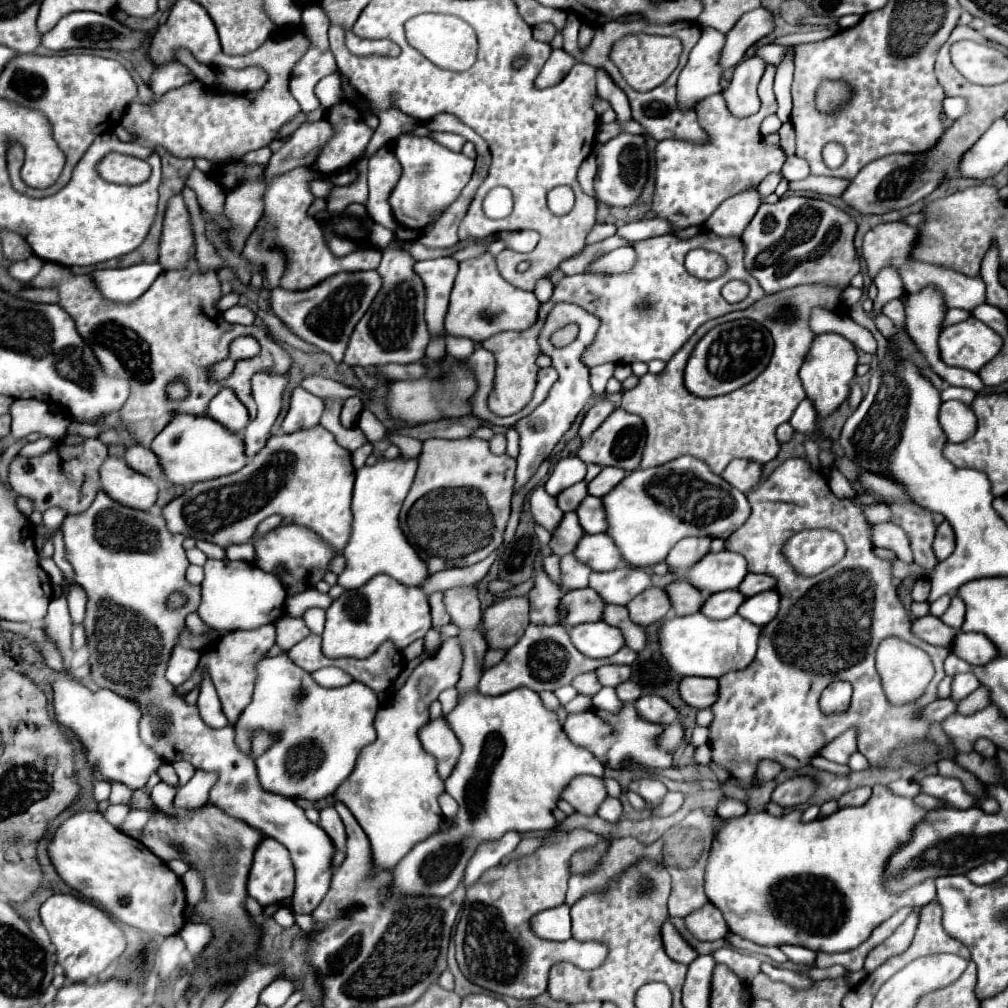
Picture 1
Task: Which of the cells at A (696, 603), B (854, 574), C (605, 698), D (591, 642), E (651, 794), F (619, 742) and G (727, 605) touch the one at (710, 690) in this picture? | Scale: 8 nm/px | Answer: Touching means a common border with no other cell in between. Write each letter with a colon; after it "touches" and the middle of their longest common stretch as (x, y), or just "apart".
A: apart
B: touches (717, 693)
C: apart
D: apart
E: apart
F: apart
G: apart

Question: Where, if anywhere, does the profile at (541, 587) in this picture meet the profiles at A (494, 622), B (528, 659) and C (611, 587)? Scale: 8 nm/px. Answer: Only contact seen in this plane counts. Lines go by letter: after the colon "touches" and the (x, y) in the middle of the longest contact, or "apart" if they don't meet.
A: touches (528, 608)
B: touches (545, 624)
C: apart

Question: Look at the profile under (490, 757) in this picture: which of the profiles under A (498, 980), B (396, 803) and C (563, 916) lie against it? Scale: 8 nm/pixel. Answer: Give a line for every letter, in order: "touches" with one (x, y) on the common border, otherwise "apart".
A: touches (551, 832)
B: touches (414, 845)
C: apart

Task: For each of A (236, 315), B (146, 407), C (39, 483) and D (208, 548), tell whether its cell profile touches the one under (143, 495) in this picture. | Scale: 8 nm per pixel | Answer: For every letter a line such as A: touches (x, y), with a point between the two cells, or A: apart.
A: apart
B: apart
C: touches (98, 470)
D: apart

